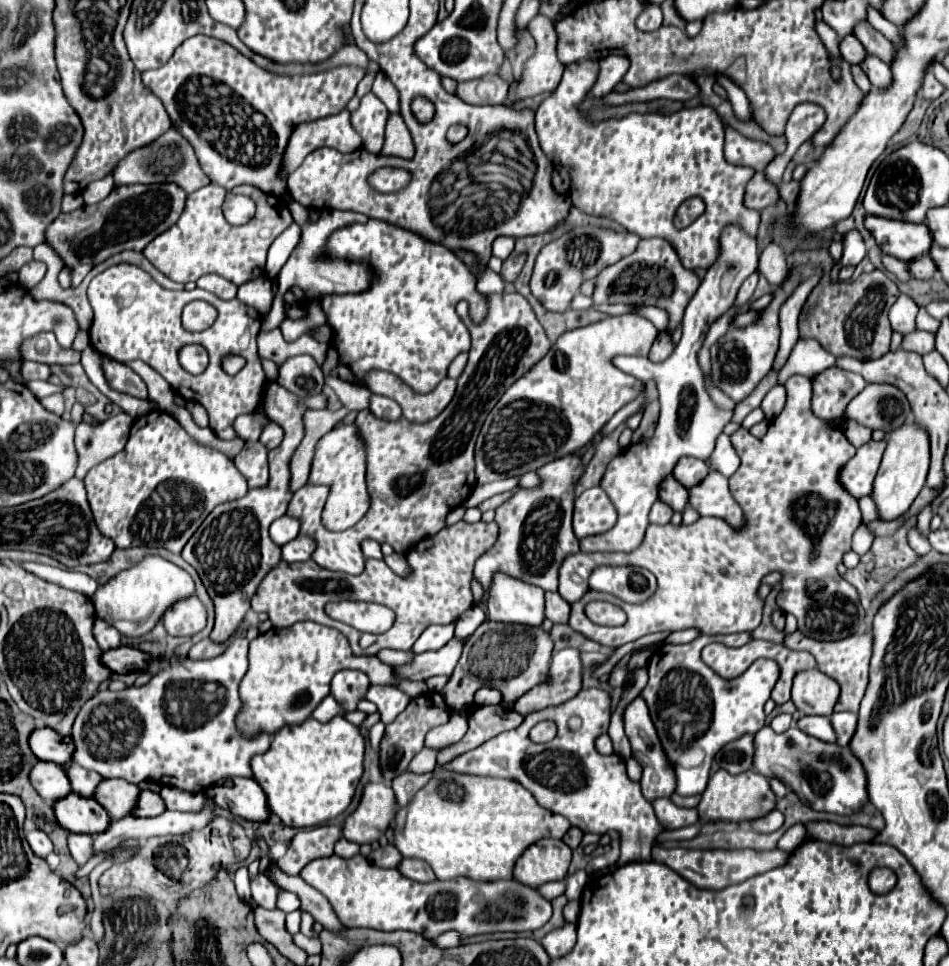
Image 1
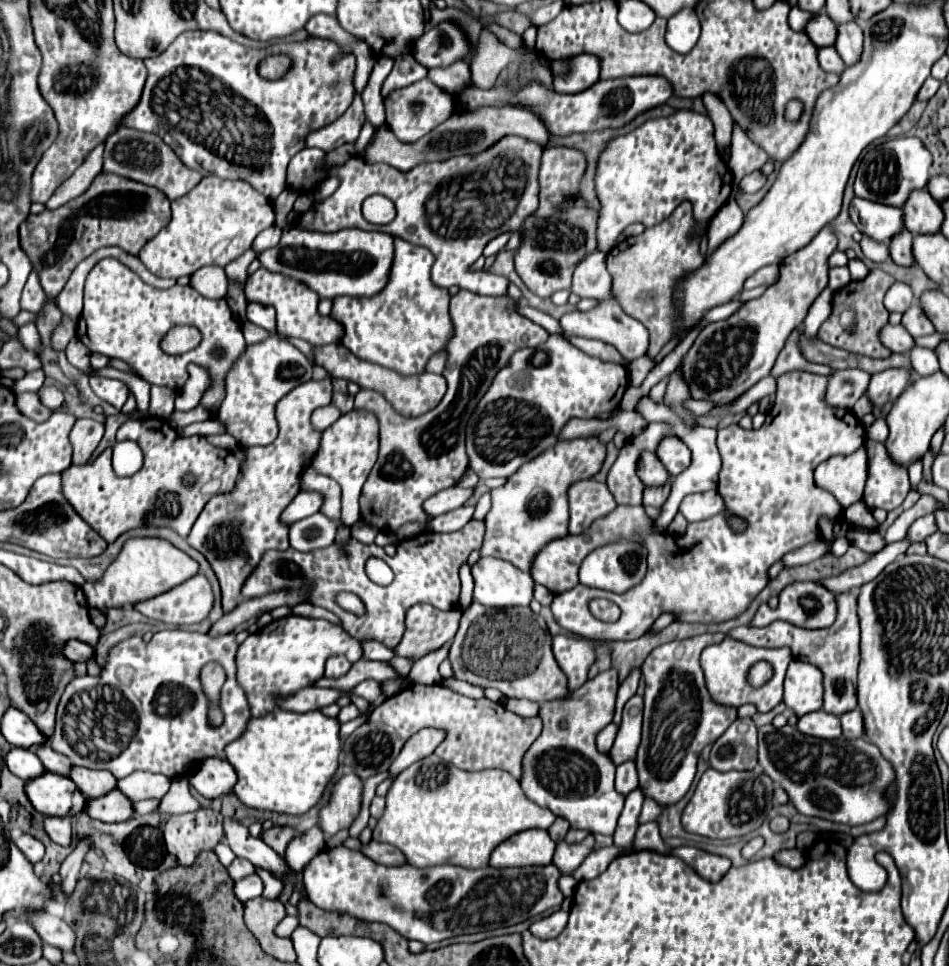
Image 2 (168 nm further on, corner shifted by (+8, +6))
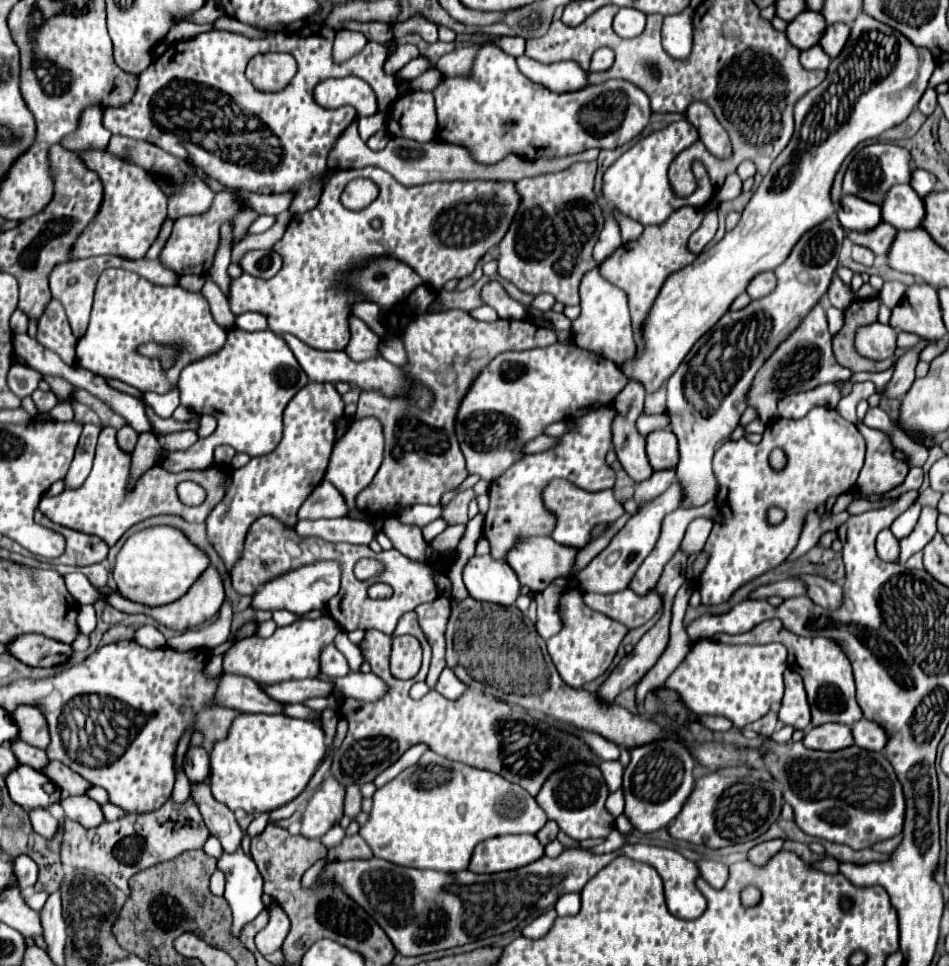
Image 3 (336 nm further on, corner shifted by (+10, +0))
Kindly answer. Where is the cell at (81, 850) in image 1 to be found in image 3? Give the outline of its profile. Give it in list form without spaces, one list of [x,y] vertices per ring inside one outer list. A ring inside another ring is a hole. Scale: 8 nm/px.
[[[34,808],[34,810],[28,812],[28,816],[30,816],[30,822],[32,822],[32,828],[34,828],[40,836],[52,838],[52,836],[56,834],[56,830],[58,830],[58,820],[48,814],[48,809]]]

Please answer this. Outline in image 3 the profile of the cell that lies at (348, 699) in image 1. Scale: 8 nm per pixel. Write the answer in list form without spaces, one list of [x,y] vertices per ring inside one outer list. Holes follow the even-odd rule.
[[[328,644],[322,654],[320,654],[320,672],[330,676],[330,678],[338,678],[338,676],[346,676],[350,672],[346,658],[336,650],[334,644]]]

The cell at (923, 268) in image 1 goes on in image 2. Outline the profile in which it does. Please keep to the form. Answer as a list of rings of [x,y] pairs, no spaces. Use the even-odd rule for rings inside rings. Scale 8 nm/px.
[[[902,230],[898,236],[892,238],[890,242],[890,258],[900,264],[900,266],[914,266],[914,256],[912,256],[912,234],[908,230]]]

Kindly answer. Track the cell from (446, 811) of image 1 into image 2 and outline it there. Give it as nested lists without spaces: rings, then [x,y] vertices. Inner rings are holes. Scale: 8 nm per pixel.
[[[432,754],[420,762],[414,762],[394,778],[394,786],[388,790],[388,796],[386,796],[384,816],[378,820],[372,838],[376,842],[388,842],[400,848],[408,858],[408,862],[416,868],[438,866],[438,864],[486,868],[490,862],[492,850],[500,842],[528,828],[548,830],[554,824],[554,820],[556,816],[550,810],[536,806],[524,796],[518,780],[508,772],[504,770],[466,772],[466,770],[454,768],[452,764],[446,764],[444,760]]]

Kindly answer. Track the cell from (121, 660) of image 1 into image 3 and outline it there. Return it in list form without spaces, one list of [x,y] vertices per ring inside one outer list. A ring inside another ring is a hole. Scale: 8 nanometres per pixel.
[[[24,634],[16,636],[16,640],[6,646],[6,650],[28,666],[56,666],[66,662],[72,648],[40,634]]]

